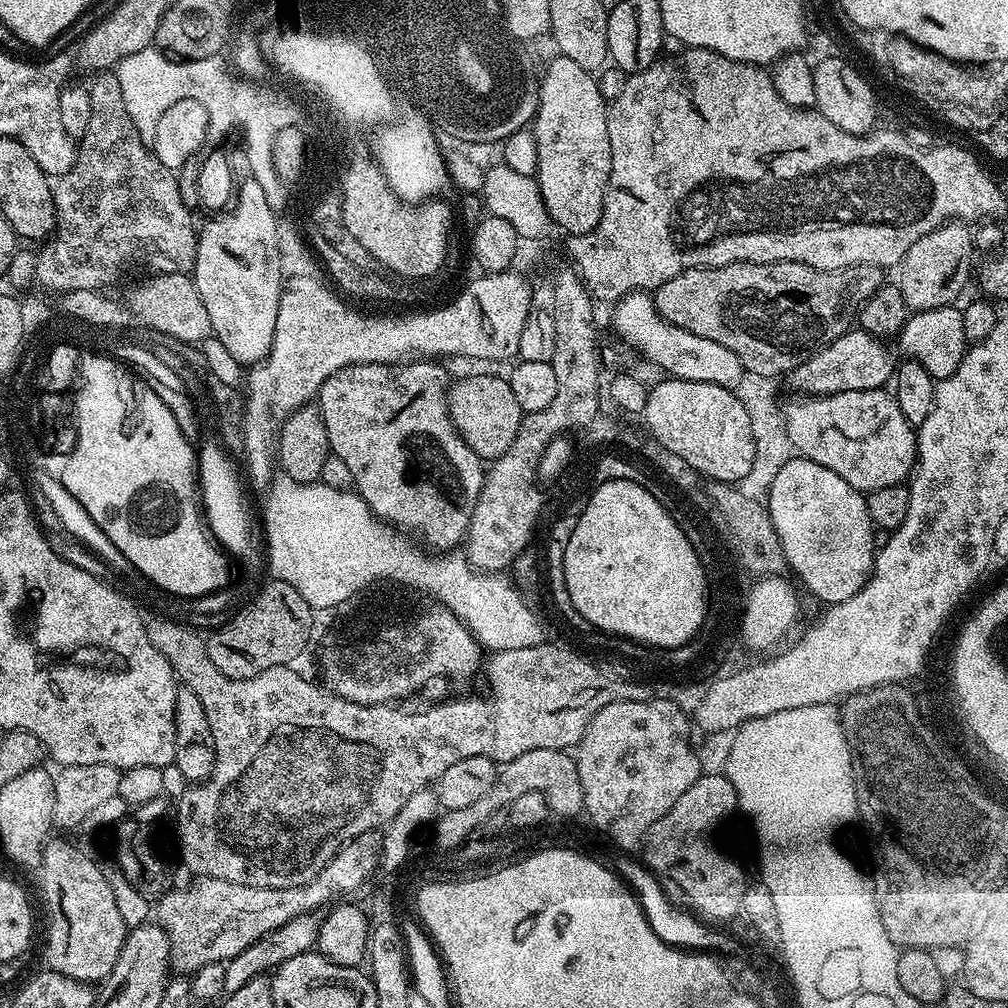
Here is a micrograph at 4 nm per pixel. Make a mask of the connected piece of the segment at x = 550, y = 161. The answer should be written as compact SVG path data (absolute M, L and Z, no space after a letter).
M559 54L553 57L538 80L540 105L531 125L538 146L535 180L551 223L575 238L594 230L602 218L612 165L608 104L593 73L570 58Z

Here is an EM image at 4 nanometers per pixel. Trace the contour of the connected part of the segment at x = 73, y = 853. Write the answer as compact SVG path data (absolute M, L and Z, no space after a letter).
M49 839L38 857L44 900L52 911L52 941L47 967L75 980L103 982L114 970L124 945L126 929L104 872L84 848L72 840Z

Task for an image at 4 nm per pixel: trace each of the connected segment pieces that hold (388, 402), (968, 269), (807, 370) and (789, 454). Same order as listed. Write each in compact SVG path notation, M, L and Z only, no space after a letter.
M424 358L417 359L415 362L397 362L395 364L351 364L330 374L330 378L326 378L326 382L322 382L318 393L318 407L326 422L326 434L331 455L342 458L342 462L346 462L346 466L350 466L355 491L359 492L360 497L370 506L372 514L380 517L385 524L395 526L401 533L413 532L414 535L421 536L425 540L425 542L423 541L425 545L433 544L436 547L433 549L436 550L456 546L459 540L461 543L467 537L468 527L474 514L474 506L478 502L478 494L484 485L486 471L480 456L474 454L474 450L470 450L470 446L460 437L450 418L447 398L450 379L448 380L447 370L440 364L443 363L429 362Z
M949 222L922 234L910 250L906 250L898 265L898 283L909 313L947 308L957 303L960 291L968 284L972 272L973 233L964 222Z
M856 326L843 332L834 342L812 353L812 357L802 362L790 373L795 391L809 396L829 396L842 394L846 390L874 390L884 388L893 379L894 359L884 349L885 341L872 336L863 328Z
M744 371L741 381L734 390L736 397L745 407L746 414L749 415L755 444L754 466L751 468L749 476L741 480L740 489L747 497L759 500L767 497L775 475L786 462L793 459L795 453L793 443L790 442L789 435L785 432L784 418L779 405L776 406L777 384L779 383L773 376Z

